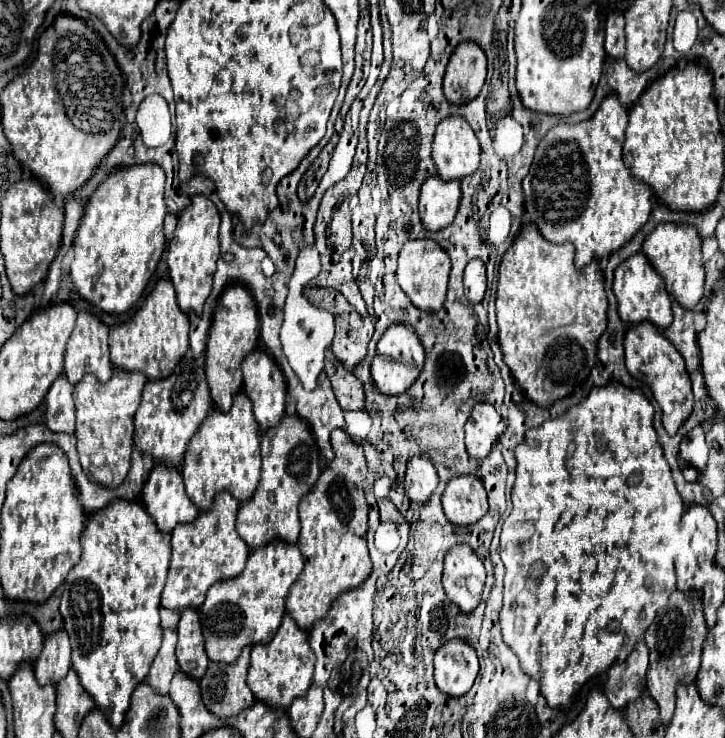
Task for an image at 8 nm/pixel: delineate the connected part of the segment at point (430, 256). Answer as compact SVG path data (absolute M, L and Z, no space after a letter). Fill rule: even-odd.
M411 240L399 252L397 284L407 294L407 298L423 312L439 312L445 302L447 282L449 282L451 262L443 248L431 240Z

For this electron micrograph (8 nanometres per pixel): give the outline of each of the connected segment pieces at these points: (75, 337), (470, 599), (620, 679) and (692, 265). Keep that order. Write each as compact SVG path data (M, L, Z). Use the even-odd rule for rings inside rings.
M85 310L77 314L77 324L65 352L65 374L73 384L77 384L87 372L95 374L101 382L111 378L113 366L109 360L107 334L109 326L95 314Z
M457 544L445 556L443 588L447 598L459 606L463 614L471 614L481 602L485 584L485 568L481 560L465 544Z
M639 640L633 652L623 662L613 662L607 672L605 694L613 708L625 708L625 704L637 700L645 688L647 672L647 646Z
M675 222L659 224L651 234L645 236L643 242L643 254L653 262L659 274L663 274L667 292L685 308L693 308L703 296L705 270L701 264L701 244L703 240L693 224L675 224Z

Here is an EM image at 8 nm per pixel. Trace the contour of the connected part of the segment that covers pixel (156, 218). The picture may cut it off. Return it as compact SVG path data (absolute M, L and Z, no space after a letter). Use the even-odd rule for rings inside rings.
M137 164L111 172L111 176L105 178L89 198L73 242L75 260L71 264L71 280L79 294L97 308L111 314L127 312L141 298L147 282L151 280L157 262L165 250L163 218L167 214L167 206L163 200L163 186L165 170L159 164Z

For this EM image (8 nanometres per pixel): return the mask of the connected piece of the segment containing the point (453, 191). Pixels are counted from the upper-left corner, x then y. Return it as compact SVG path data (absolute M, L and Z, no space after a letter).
M431 176L421 186L419 196L419 218L425 230L439 232L447 228L457 214L461 200L459 184L439 184L437 176Z

